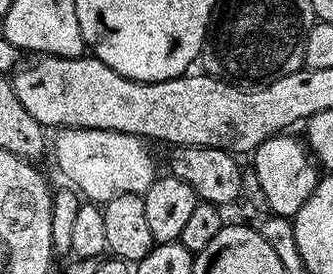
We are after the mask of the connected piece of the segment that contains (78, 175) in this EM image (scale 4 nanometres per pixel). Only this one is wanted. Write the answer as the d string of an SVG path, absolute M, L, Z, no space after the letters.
M60 129L53 138L53 154L59 170L88 203L106 204L122 194L144 195L157 177L155 158L144 139L112 130Z

